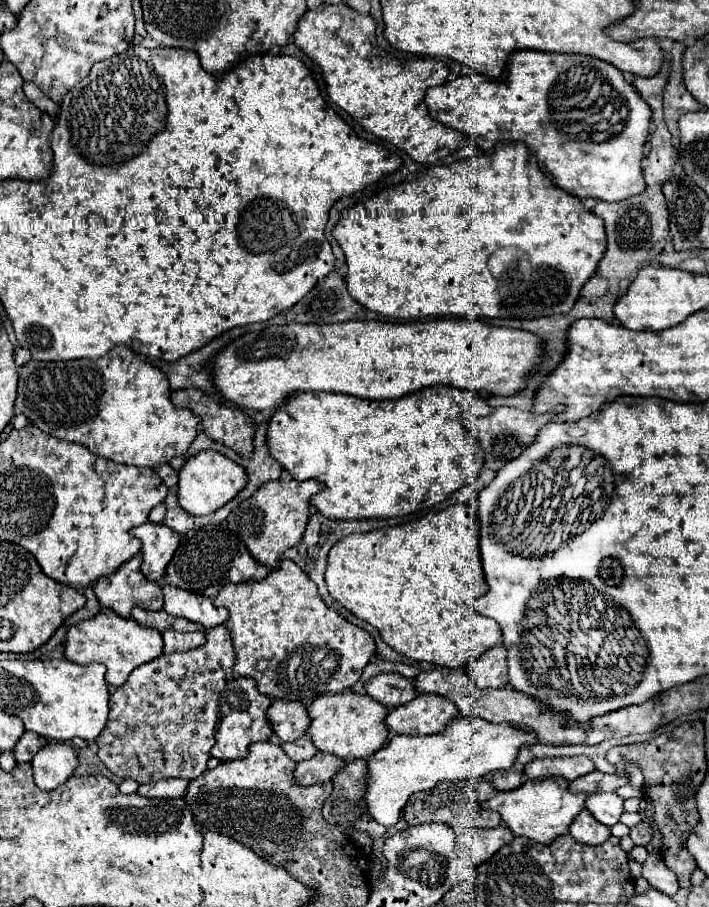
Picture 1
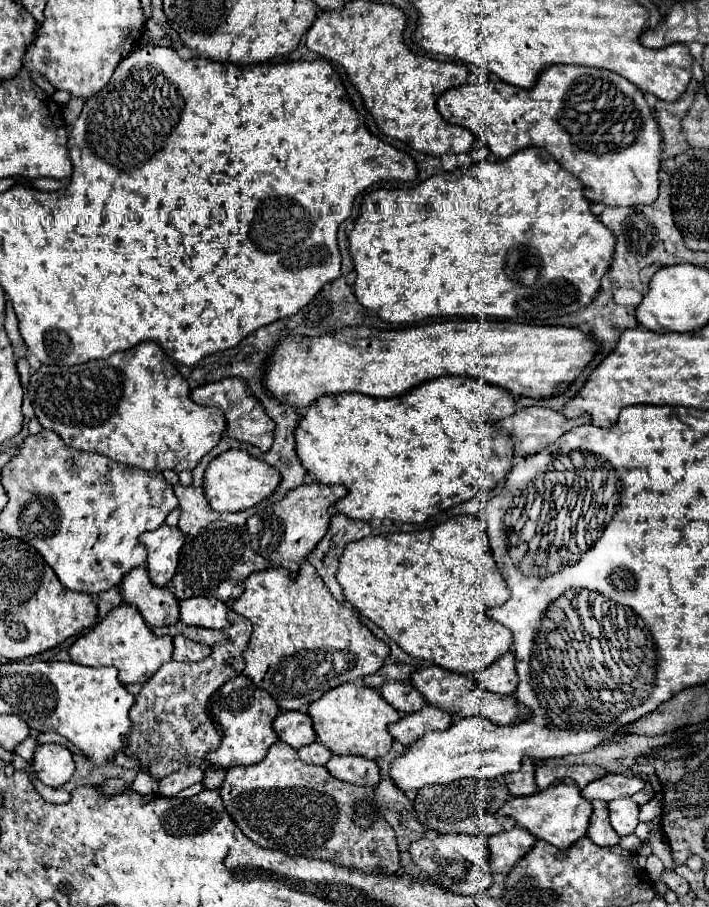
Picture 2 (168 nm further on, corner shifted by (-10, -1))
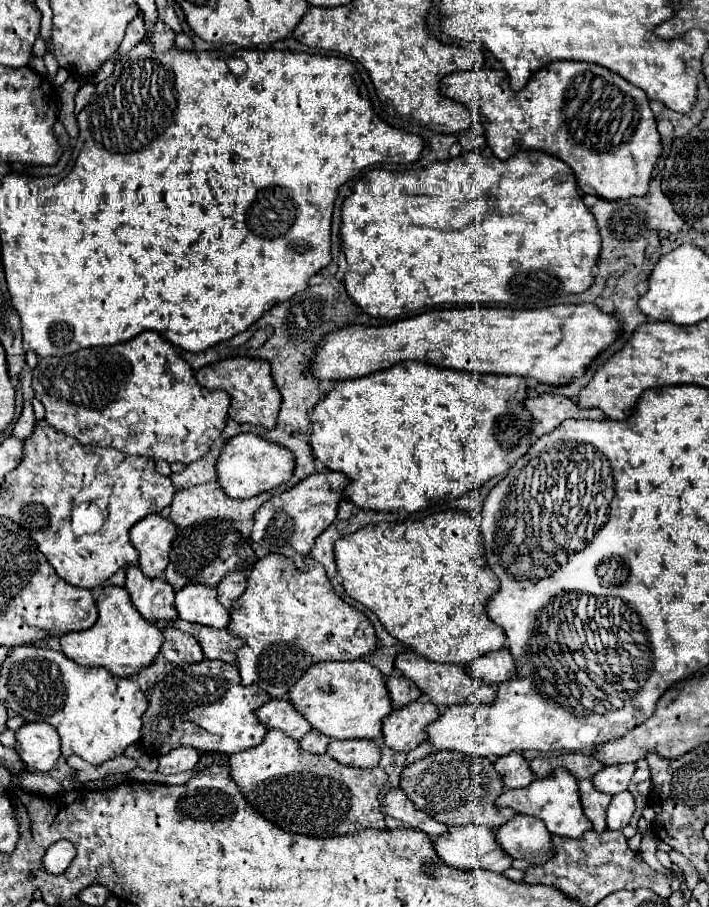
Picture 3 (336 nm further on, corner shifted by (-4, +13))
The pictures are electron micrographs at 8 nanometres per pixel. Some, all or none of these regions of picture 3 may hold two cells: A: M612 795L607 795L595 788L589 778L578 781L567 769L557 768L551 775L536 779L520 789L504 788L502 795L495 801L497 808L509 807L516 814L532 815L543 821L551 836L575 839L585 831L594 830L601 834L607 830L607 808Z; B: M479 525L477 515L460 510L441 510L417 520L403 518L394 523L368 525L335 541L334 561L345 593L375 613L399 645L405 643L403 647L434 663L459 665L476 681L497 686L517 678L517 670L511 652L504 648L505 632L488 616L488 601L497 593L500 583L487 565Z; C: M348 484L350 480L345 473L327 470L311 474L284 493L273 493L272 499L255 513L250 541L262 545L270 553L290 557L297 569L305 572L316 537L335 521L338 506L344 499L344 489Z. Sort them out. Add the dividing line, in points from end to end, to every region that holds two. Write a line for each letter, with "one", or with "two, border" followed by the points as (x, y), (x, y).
A: two, border (578, 781), (580, 805), (586, 818), (591, 823), (592, 829)
B: two, border (503, 648), (501, 647), (476, 657), (466, 667)
C: one

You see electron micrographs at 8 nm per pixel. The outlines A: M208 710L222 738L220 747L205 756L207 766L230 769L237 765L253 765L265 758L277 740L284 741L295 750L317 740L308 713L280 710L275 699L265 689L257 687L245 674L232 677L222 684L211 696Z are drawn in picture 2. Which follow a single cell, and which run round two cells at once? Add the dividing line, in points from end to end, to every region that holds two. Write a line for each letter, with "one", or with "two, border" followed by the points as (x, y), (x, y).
A: two, border (280, 710), (272, 720), (272, 729), (278, 739)

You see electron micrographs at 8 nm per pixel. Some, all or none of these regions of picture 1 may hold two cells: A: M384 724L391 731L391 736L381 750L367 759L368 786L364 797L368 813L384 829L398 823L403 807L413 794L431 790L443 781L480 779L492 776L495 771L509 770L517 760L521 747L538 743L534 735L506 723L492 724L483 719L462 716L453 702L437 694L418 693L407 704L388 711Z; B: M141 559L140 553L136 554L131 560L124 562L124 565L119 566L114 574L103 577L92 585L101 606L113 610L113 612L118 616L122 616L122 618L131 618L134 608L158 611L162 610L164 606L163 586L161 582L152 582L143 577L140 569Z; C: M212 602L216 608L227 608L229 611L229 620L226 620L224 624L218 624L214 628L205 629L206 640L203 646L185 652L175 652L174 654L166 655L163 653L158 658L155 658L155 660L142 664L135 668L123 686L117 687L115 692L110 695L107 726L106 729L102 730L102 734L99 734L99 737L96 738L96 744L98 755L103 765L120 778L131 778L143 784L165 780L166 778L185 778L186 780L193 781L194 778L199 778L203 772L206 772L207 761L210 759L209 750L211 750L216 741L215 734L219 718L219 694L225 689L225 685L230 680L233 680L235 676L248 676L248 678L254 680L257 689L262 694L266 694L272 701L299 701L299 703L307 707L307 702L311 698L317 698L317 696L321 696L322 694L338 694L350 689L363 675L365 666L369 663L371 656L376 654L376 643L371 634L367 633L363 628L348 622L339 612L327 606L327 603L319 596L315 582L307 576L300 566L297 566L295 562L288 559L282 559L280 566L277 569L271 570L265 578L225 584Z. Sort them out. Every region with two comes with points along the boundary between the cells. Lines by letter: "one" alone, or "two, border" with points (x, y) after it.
A: two, border (459, 714), (441, 731), (423, 735), (391, 734)
B: one
C: two, border (226, 623), (235, 655), (232, 665), (235, 675)

